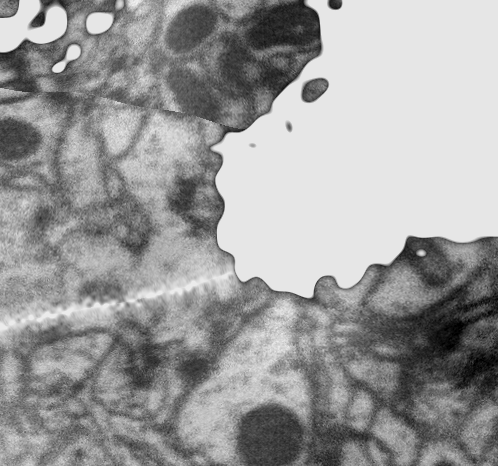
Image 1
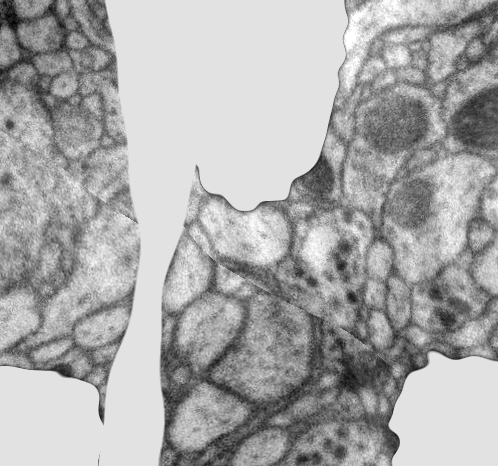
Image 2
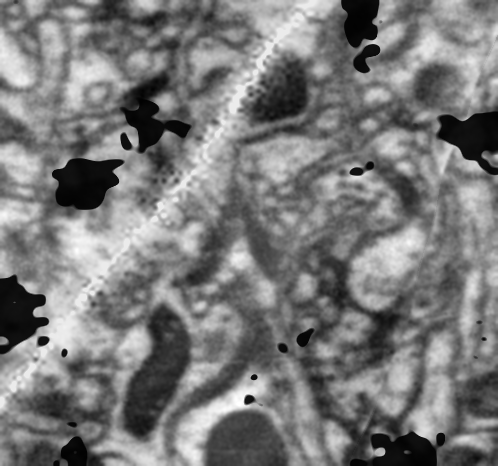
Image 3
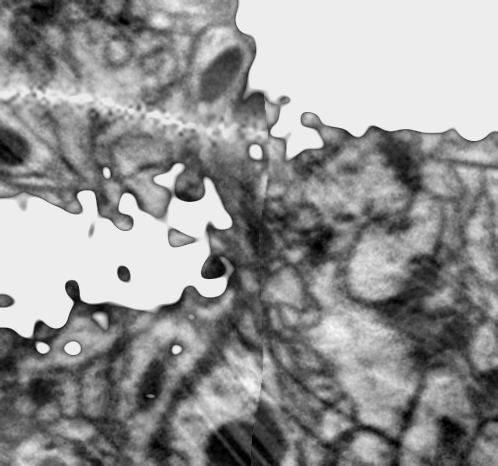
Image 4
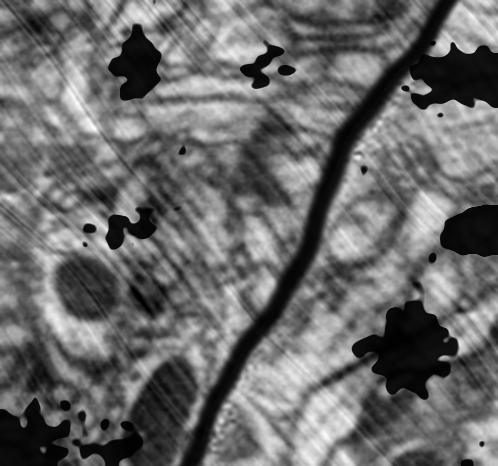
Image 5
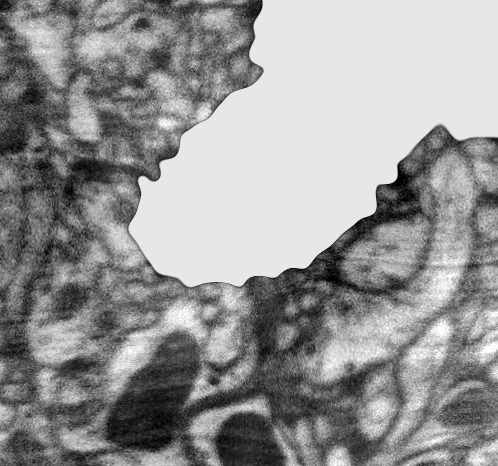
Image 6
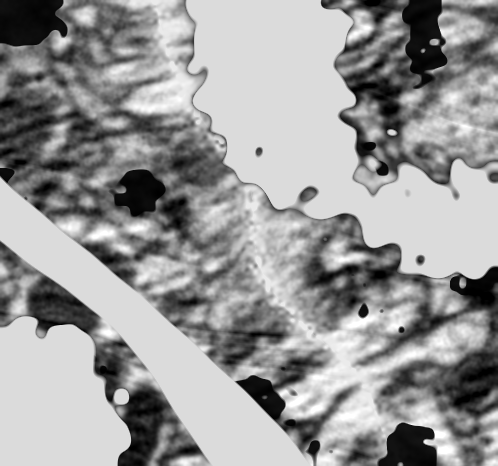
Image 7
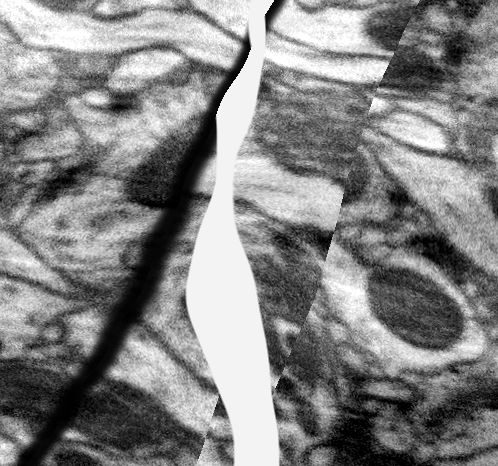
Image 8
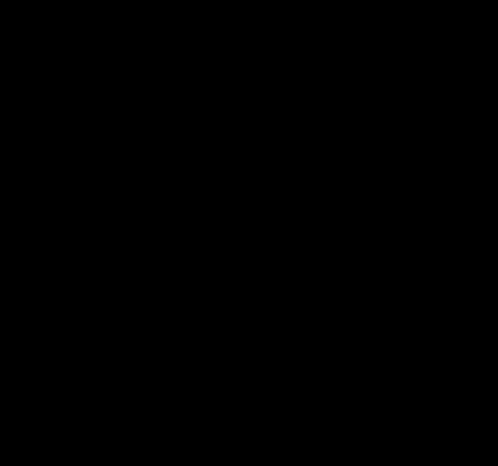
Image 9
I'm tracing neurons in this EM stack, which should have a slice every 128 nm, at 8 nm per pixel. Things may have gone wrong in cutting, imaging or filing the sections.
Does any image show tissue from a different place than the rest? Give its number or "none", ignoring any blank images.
2

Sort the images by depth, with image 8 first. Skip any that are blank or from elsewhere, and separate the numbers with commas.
8, 7, 5, 6, 3, 4, 1

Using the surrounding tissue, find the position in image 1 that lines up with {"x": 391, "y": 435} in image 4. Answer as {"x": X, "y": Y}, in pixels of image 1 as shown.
{"x": 399, "y": 463}

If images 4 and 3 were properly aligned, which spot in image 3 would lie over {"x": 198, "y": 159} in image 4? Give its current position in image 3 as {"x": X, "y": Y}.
{"x": 173, "y": 159}

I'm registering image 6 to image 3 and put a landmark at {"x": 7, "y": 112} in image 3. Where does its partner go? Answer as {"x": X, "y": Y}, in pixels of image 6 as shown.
{"x": 24, "y": 82}

